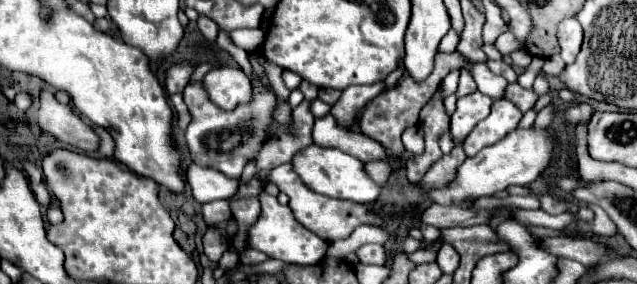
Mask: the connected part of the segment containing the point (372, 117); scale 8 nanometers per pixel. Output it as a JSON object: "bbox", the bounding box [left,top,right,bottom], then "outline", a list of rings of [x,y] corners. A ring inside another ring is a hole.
{"bbox":[358,51,466,155],"outline":[[[458,51],[446,55],[446,53],[438,53],[436,55],[436,65],[432,75],[422,81],[422,83],[414,83],[414,79],[410,79],[408,75],[404,75],[396,87],[392,87],[392,91],[382,91],[376,99],[372,99],[370,105],[366,105],[366,109],[362,109],[362,115],[358,117],[358,127],[362,129],[364,135],[370,135],[372,139],[378,139],[378,143],[382,143],[386,147],[386,151],[394,151],[394,155],[402,155],[404,153],[404,145],[400,141],[400,135],[404,133],[406,127],[418,125],[418,115],[422,111],[422,107],[428,103],[428,99],[434,95],[434,91],[438,89],[440,81],[452,71],[452,69],[464,69],[466,67],[466,59],[462,59],[462,55]]]}

